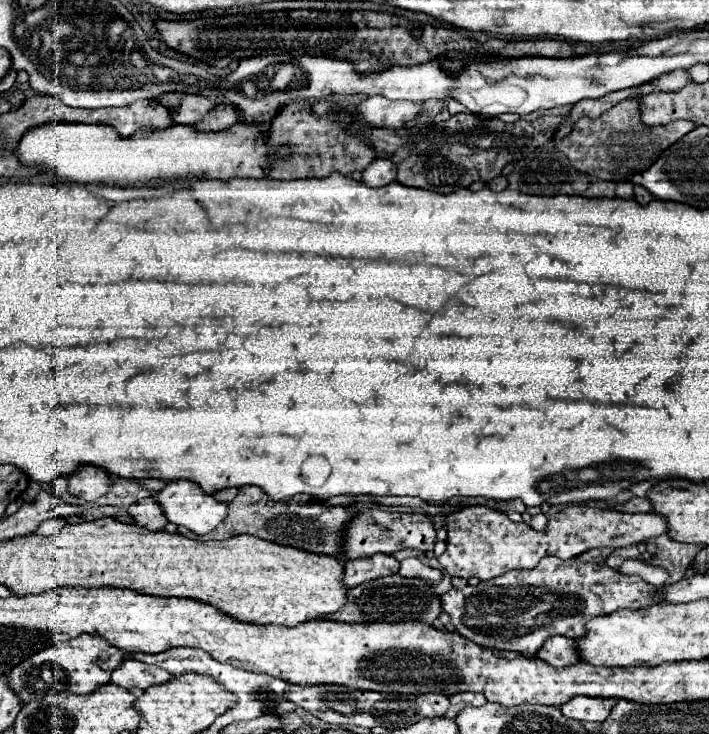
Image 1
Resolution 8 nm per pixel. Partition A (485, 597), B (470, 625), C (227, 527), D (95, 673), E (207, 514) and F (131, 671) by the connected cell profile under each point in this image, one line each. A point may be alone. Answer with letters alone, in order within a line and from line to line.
A B
C
D
E
F

